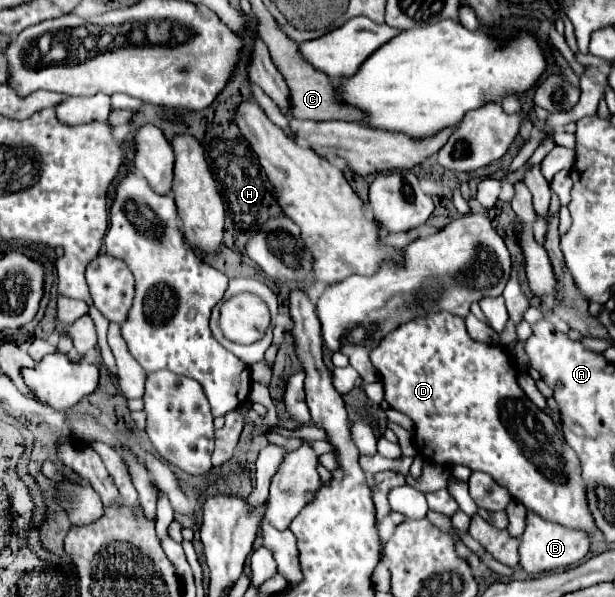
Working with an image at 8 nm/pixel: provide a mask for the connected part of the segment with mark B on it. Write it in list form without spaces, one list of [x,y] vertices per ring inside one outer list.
[[[528,512],[528,524],[520,540],[520,566],[530,576],[540,576],[552,570],[566,570],[572,564],[580,562],[590,550],[590,540],[580,530],[568,530],[560,524],[546,522],[540,516]]]

